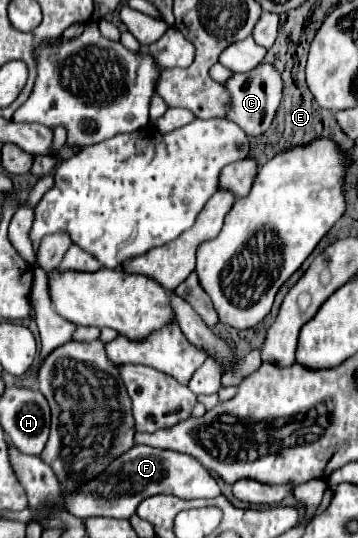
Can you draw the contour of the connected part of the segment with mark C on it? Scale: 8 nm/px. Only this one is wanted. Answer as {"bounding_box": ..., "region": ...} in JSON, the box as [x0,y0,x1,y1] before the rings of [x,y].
{"bounding_box":[223,62,283,136],"region":[[[261,62],[249,72],[233,72],[229,80],[223,84],[231,96],[231,104],[227,108],[227,120],[235,122],[247,136],[261,136],[271,126],[277,108],[283,98],[283,78],[281,70],[275,64]]]}

